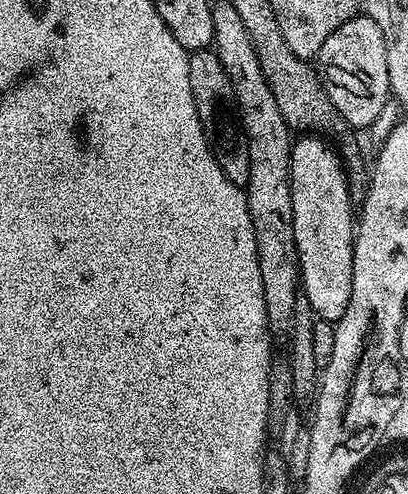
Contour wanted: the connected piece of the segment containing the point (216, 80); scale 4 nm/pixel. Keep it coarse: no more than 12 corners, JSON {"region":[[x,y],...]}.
{"region":[[212,48],[190,52],[195,111],[223,175],[248,185],[249,147],[225,110],[233,84]]}

